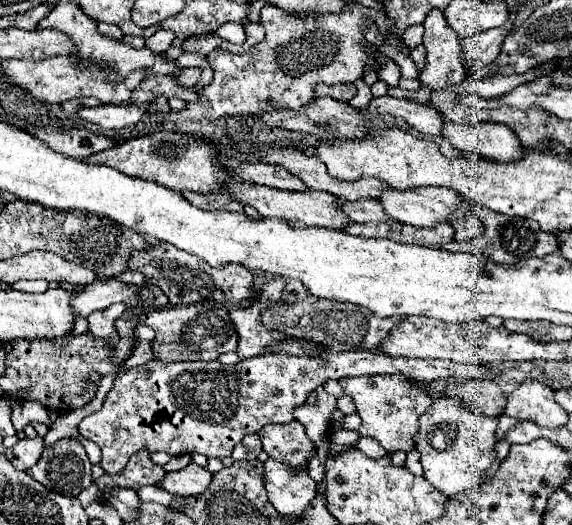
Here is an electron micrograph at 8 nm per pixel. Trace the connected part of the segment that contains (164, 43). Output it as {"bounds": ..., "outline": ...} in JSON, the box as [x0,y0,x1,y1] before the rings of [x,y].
{"bounds":[146,29,176,53],"outline":[[[160,29],[152,37],[146,39],[146,47],[150,47],[154,53],[164,53],[164,51],[170,49],[170,45],[172,45],[174,39],[176,39],[176,35],[172,35],[172,31]]]}

